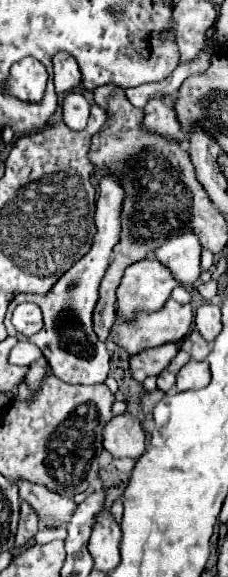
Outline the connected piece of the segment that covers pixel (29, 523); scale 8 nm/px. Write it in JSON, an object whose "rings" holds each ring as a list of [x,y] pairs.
{"rings":[[[22,501],[18,531],[16,531],[16,547],[24,547],[36,535],[36,531],[38,531],[36,511],[32,511],[32,507],[28,507],[28,503]]]}

